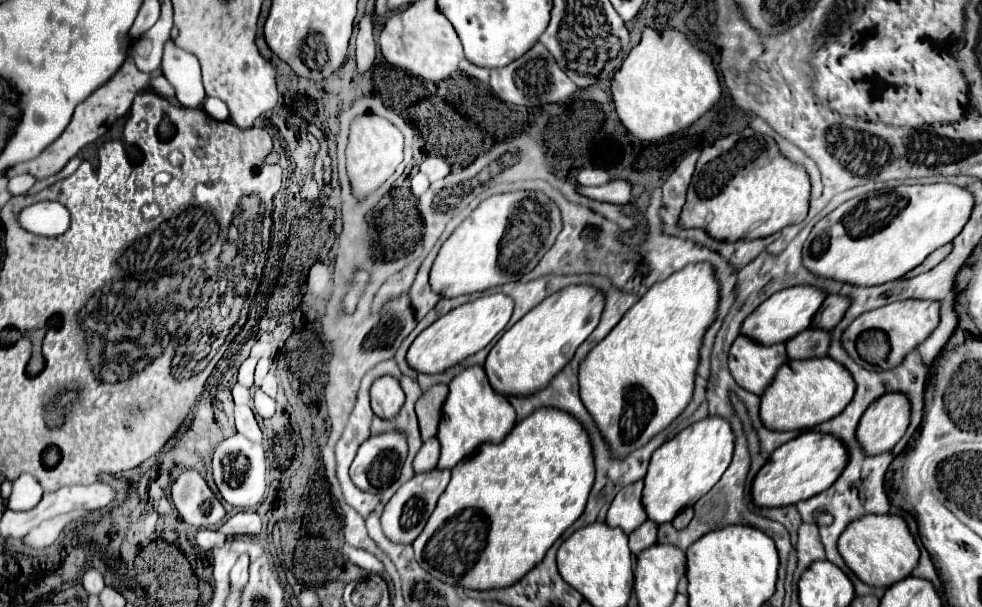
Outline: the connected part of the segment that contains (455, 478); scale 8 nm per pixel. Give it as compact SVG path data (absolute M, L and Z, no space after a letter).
M540 407L516 423L502 443L482 443L474 455L468 455L452 469L452 479L438 499L432 517L412 543L416 561L436 579L450 585L478 591L508 587L540 563L554 541L584 513L594 479L596 467L590 435L582 431L578 419L568 411Z

